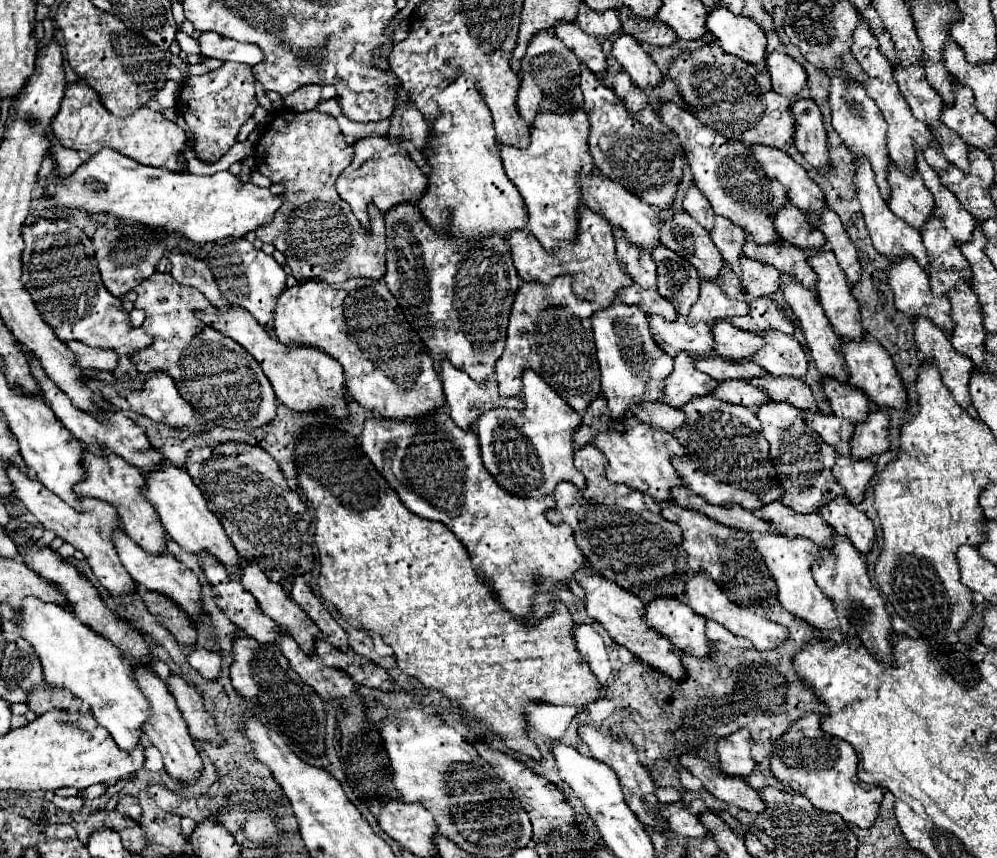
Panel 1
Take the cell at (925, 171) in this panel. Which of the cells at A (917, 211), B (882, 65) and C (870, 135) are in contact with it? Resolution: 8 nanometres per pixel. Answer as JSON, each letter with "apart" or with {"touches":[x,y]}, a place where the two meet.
{"A":{"touches":[927,189]},"B":{"touches":[926,162]},"C":"apart"}

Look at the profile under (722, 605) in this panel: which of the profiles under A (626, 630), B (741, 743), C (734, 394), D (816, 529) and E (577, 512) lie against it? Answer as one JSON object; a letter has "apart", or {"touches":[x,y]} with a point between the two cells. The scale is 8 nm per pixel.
{"A":"apart","B":"apart","C":"apart","D":"apart","E":{"touches":[684,584]}}

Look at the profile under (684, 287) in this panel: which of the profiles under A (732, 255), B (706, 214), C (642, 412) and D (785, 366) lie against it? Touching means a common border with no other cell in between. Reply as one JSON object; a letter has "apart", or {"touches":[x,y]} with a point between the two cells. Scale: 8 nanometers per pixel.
{"A":"apart","B":"apart","C":"apart","D":"apart"}

